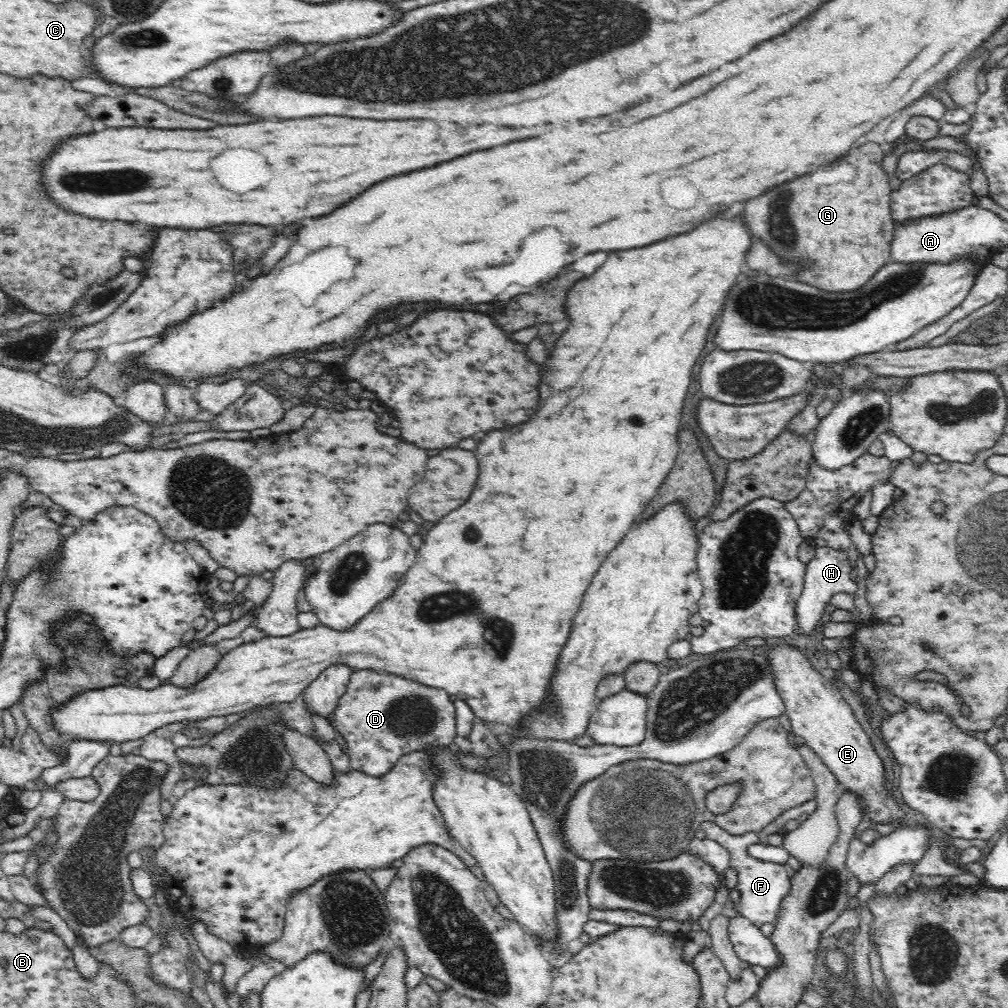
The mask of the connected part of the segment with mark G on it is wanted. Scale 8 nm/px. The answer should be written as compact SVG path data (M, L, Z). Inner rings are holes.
M880 143L858 144L856 150L848 152L842 162L818 168L818 172L814 172L812 176L786 184L786 196L782 196L778 188L772 188L762 198L754 198L744 204L744 214L748 216L756 236L770 244L770 247L782 256L782 262L796 264L790 271L794 279L800 279L802 284L823 291L854 292L855 289L862 288L883 265L895 262L892 257L894 220L890 196L896 189L890 185L890 173L884 167L886 156L888 153Z

